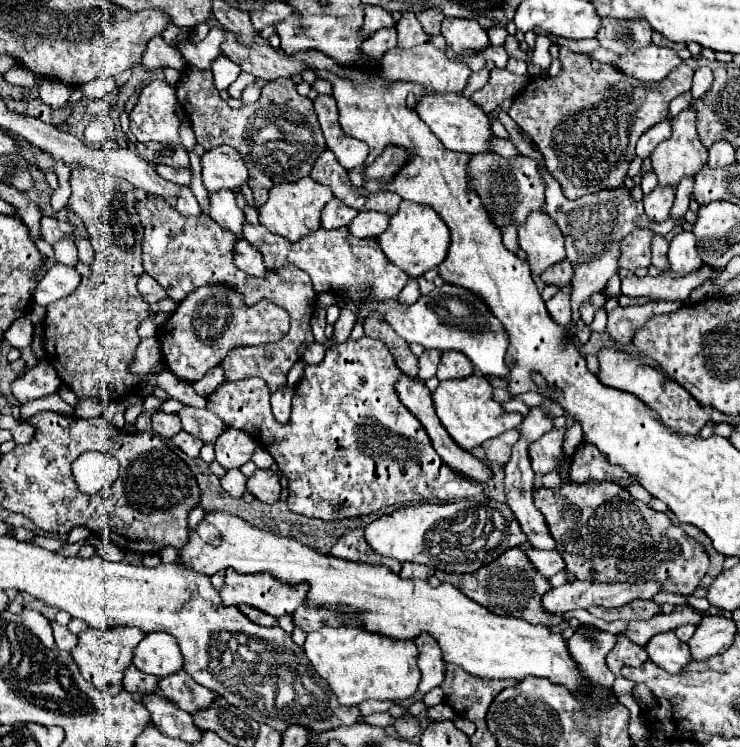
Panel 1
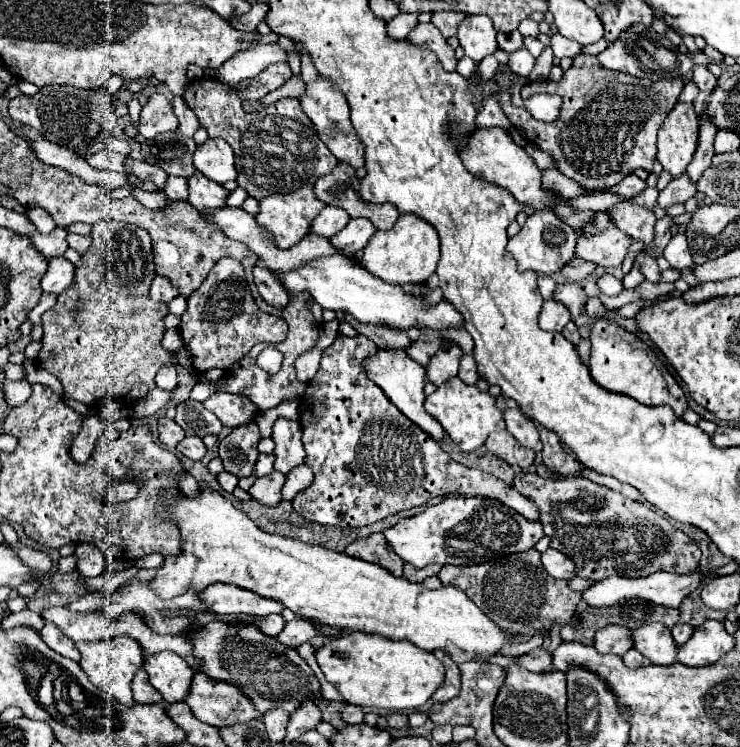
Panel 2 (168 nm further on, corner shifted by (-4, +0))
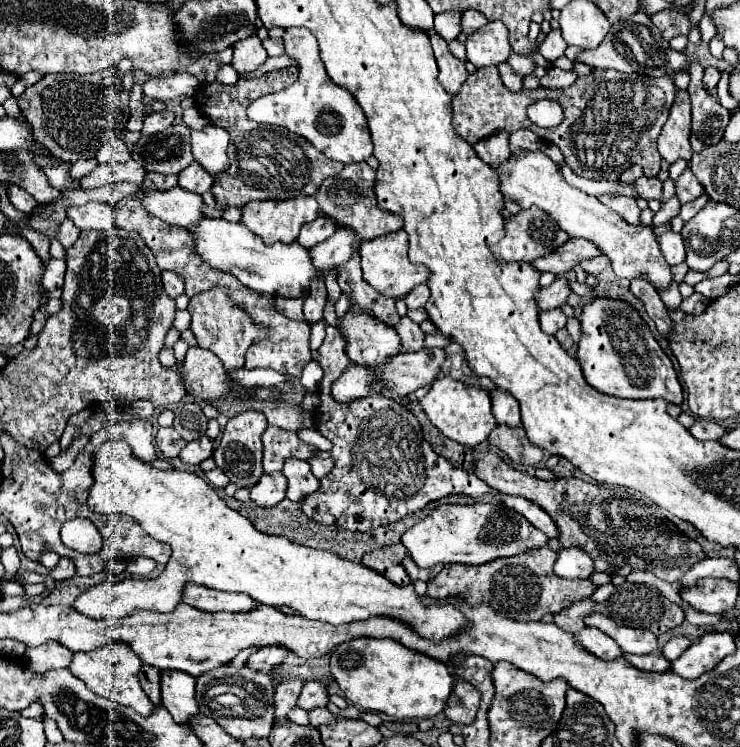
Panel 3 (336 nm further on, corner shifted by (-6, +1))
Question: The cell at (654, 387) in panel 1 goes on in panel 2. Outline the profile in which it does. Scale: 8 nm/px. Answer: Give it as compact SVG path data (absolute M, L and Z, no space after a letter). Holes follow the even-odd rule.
M599 319L591 325L589 371L593 381L603 389L629 395L643 405L669 405L677 417L681 417L689 409L685 391L679 387L667 367L657 359L657 355L633 333L621 329L611 321Z

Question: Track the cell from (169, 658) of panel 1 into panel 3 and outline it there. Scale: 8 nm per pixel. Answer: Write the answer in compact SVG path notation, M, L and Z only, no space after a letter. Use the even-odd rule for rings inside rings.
M177 670L161 674L161 704L177 724L189 724L191 718L201 714L195 700L195 678Z

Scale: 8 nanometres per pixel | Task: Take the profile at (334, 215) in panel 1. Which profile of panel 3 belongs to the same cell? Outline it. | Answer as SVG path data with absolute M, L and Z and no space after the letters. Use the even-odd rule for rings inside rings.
M319 216L317 220L313 220L311 224L303 224L301 226L301 232L297 236L297 242L303 246L303 248L313 248L315 244L327 240L331 234L335 234L335 224L333 220L325 218L325 216Z

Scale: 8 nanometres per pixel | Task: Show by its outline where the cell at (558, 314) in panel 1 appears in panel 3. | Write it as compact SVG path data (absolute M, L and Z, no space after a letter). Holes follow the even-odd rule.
M561 308L539 312L539 324L545 334L555 334L557 330L565 328L565 322L567 322L567 316L563 314Z

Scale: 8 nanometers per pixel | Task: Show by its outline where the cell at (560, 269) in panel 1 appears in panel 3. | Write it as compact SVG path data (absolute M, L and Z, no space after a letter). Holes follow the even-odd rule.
M597 256L597 258L591 258L591 260L583 260L581 262L581 266L583 266L583 270L585 272L589 272L589 274L593 274L593 276L597 276L597 274L601 274L607 266L609 266L609 262L607 262L607 256Z

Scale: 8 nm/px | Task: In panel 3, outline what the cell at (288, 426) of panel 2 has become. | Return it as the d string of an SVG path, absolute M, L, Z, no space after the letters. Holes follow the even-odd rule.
M287 462L283 468L283 474L289 482L287 488L287 498L291 502L303 502L307 494L315 492L319 488L319 480L313 476L311 468L307 462Z

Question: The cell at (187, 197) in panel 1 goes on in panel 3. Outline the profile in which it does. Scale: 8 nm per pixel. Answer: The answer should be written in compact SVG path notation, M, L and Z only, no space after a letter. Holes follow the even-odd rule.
M147 172L147 180L151 180L159 190L171 190L177 186L177 176L165 176L157 172Z

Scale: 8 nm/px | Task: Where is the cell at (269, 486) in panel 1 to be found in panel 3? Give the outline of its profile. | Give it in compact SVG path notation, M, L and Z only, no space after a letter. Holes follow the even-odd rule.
M281 472L263 474L259 484L251 488L251 500L257 506L271 508L271 506L279 504L285 498L285 490L287 490L287 480Z

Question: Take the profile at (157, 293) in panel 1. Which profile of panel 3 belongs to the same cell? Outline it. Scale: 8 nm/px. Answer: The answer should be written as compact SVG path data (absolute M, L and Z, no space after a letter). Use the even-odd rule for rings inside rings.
M163 272L161 278L163 278L163 288L171 298L177 298L179 294L183 294L183 280L179 278L179 274Z

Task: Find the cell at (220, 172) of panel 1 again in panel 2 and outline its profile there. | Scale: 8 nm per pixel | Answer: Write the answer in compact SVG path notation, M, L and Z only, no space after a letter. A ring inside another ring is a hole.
M209 139L193 153L193 163L207 179L217 183L227 183L237 179L235 153L223 139Z

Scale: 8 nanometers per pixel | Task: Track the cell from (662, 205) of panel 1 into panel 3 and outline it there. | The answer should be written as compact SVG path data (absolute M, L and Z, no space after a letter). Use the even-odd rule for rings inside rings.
M689 168L679 176L679 180L675 182L675 186L677 186L677 198L679 198L681 204L691 202L691 200L699 198L705 192L705 188L701 186L701 182L697 180L697 176Z

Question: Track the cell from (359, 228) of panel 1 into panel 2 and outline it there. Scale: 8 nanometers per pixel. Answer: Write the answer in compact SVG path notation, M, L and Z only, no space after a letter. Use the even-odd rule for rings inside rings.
M351 219L343 231L333 235L331 243L343 253L359 253L375 233L377 229L369 219Z

